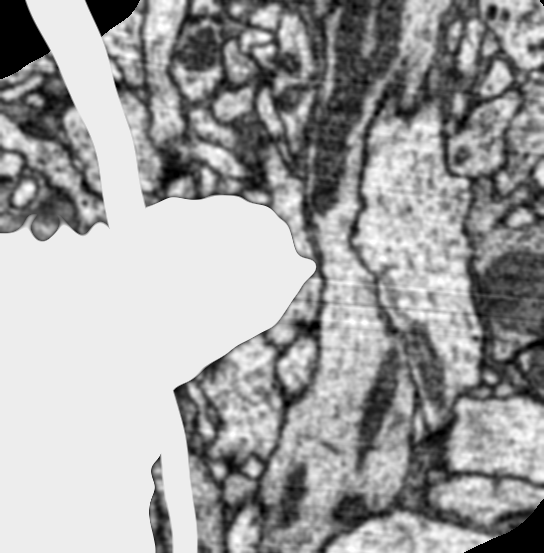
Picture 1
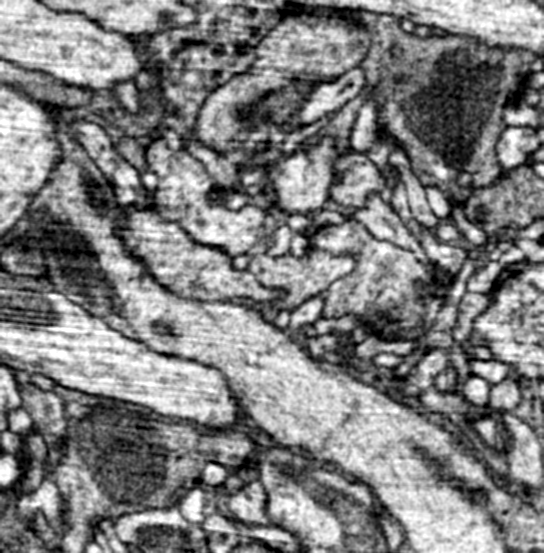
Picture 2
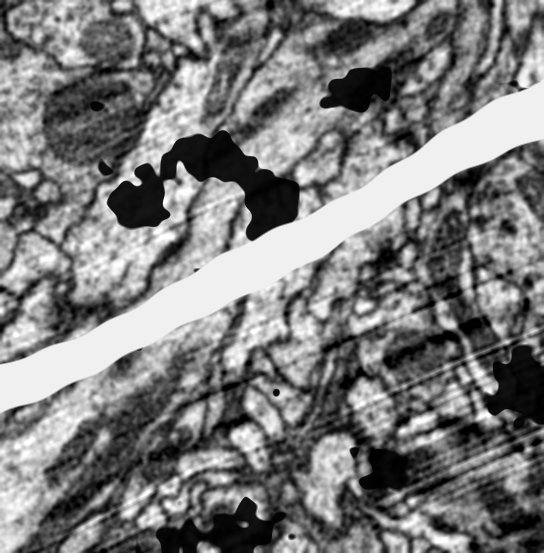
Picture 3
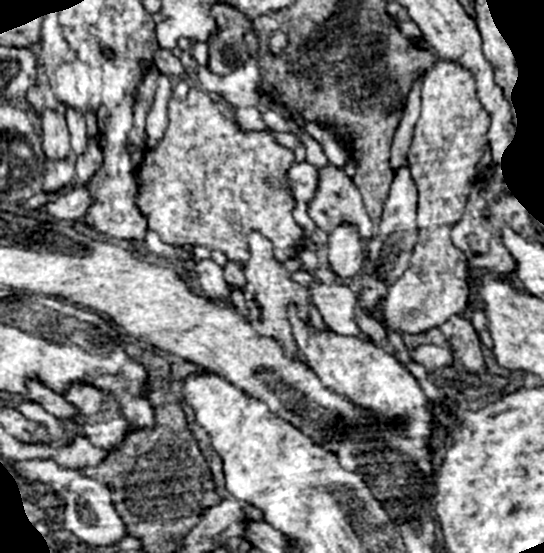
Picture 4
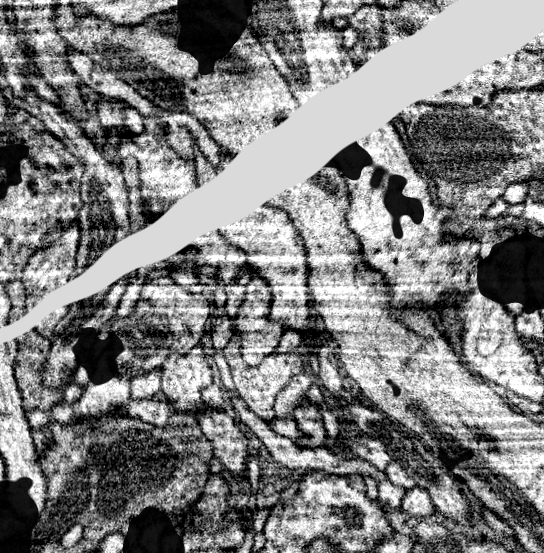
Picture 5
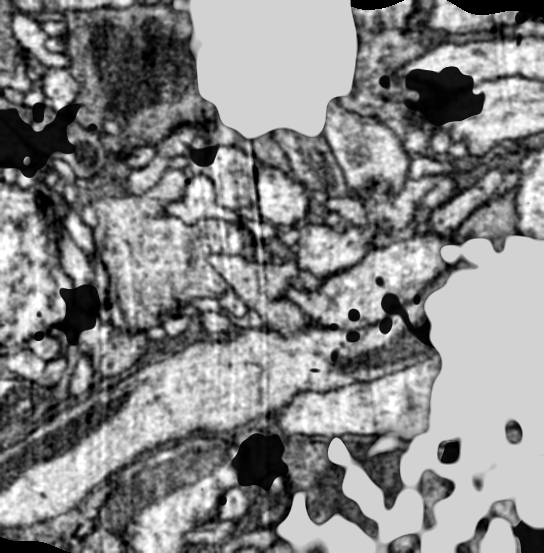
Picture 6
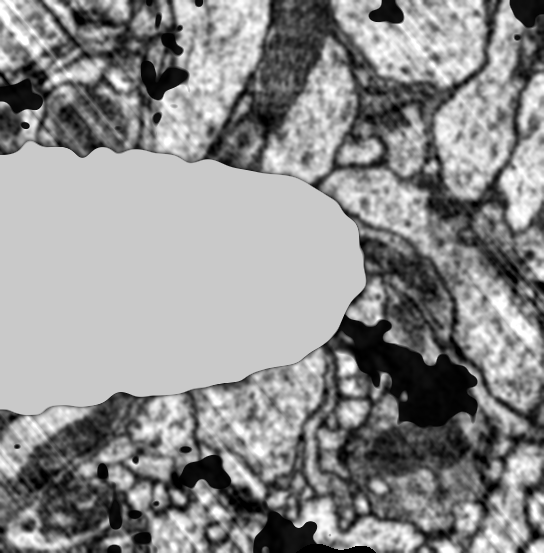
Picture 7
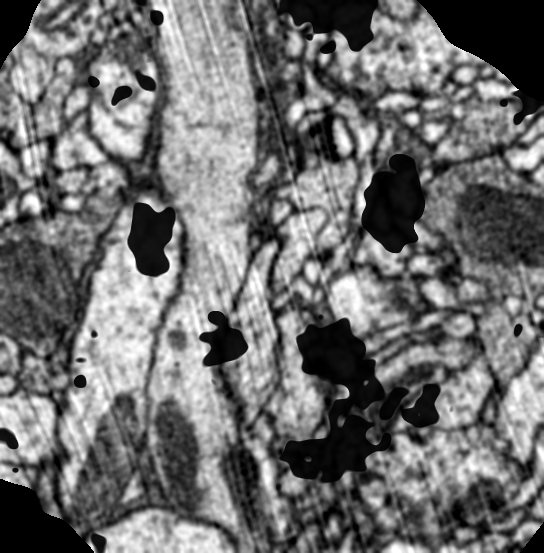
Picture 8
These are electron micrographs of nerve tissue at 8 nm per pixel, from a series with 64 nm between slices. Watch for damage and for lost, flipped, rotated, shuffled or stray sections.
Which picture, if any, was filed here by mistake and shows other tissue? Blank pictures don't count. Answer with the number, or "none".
none

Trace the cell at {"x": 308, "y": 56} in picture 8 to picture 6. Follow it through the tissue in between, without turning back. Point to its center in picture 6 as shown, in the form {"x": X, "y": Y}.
{"x": 48, "y": 348}

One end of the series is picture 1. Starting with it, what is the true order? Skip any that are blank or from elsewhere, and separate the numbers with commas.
1, 3, 5, 8, 2, 6, 4, 7

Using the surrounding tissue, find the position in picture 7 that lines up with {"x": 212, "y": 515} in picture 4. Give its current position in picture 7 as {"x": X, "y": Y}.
{"x": 128, "y": 81}

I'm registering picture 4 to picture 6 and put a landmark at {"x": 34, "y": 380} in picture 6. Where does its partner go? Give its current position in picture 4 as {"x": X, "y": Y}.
{"x": 49, "y": 156}

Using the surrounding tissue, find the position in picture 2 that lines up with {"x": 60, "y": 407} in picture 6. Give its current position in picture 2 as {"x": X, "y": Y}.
{"x": 457, "y": 438}

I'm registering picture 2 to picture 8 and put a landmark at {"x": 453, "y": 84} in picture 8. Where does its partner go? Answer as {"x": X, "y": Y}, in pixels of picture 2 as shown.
{"x": 528, "y": 249}

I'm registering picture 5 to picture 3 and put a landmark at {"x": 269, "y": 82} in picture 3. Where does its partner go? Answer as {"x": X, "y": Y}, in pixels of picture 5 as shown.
{"x": 253, "y": 64}

